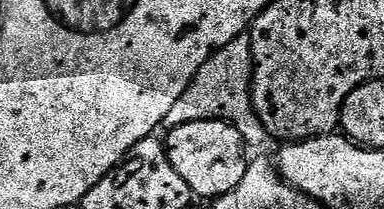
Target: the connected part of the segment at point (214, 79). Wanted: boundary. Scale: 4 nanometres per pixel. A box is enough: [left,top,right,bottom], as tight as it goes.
[162,34,268,150]

